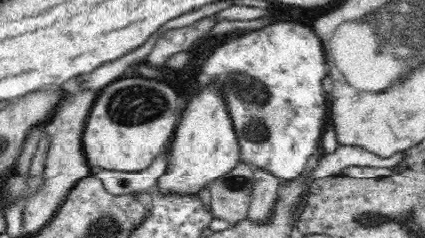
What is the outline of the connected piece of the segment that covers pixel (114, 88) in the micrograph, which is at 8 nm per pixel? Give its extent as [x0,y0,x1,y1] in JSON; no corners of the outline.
[83,78,181,172]

